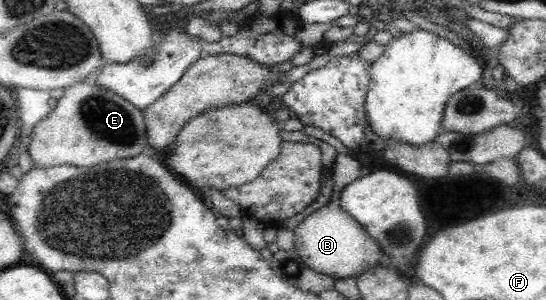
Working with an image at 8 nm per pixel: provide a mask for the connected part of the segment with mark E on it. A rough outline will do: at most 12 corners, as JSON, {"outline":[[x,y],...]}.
{"outline":[[98,88],[65,89],[25,148],[36,168],[140,155],[143,113]]}

